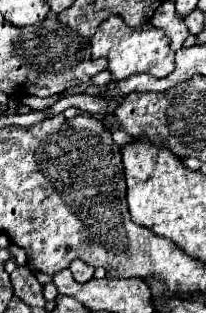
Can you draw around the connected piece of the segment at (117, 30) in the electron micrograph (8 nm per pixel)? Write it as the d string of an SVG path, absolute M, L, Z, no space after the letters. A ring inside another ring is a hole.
M120 16L106 18L96 34L90 40L92 44L92 58L106 58L108 72L114 80L126 80L132 74L150 74L162 78L174 70L174 52L168 46L168 40L162 30L154 28L150 22L140 28L128 28Z

